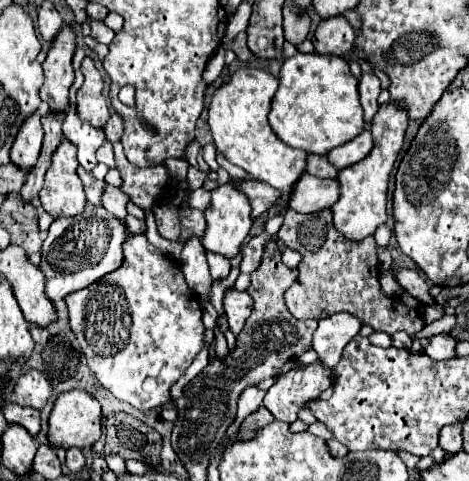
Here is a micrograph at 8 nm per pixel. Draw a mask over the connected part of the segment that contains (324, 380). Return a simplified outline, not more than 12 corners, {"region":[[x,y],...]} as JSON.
{"region":[[321,363],[281,373],[263,405],[293,423],[303,405],[331,385]]}

